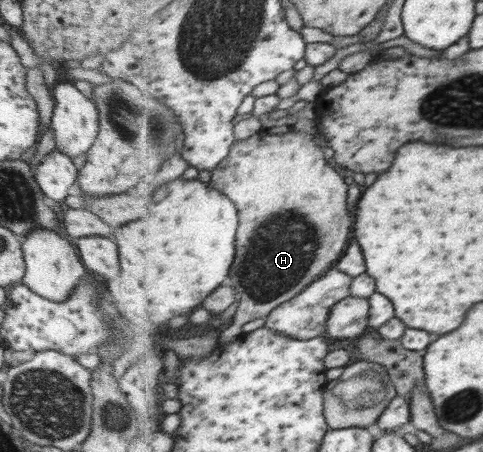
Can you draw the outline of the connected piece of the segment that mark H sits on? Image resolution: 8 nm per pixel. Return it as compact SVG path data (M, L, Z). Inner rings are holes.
M290 129L288 132L280 134L266 134L266 131L258 131L255 135L246 138L244 140L237 140L237 143L231 147L231 155L220 163L217 169L212 171L212 178L210 186L222 191L225 195L229 196L237 206L237 209L241 211L241 231L237 233L237 263L233 263L233 287L237 289L239 297L239 306L236 313L233 316L233 322L230 326L224 328L225 331L221 333L219 330L219 336L221 339L218 343L221 345L229 345L231 341L235 341L237 337L241 336L241 327L253 319L267 318L276 307L279 307L282 303L288 302L293 297L301 294L301 291L311 285L314 281L317 281L327 270L334 267L335 263L339 261L343 255L343 251L347 249L349 245L349 237L351 237L351 227L353 227L353 219L347 211L347 191L349 191L349 185L347 181L337 173L337 169L329 167L329 161L325 157L325 151L323 147L319 147L313 139L311 133L298 132L294 129Z

